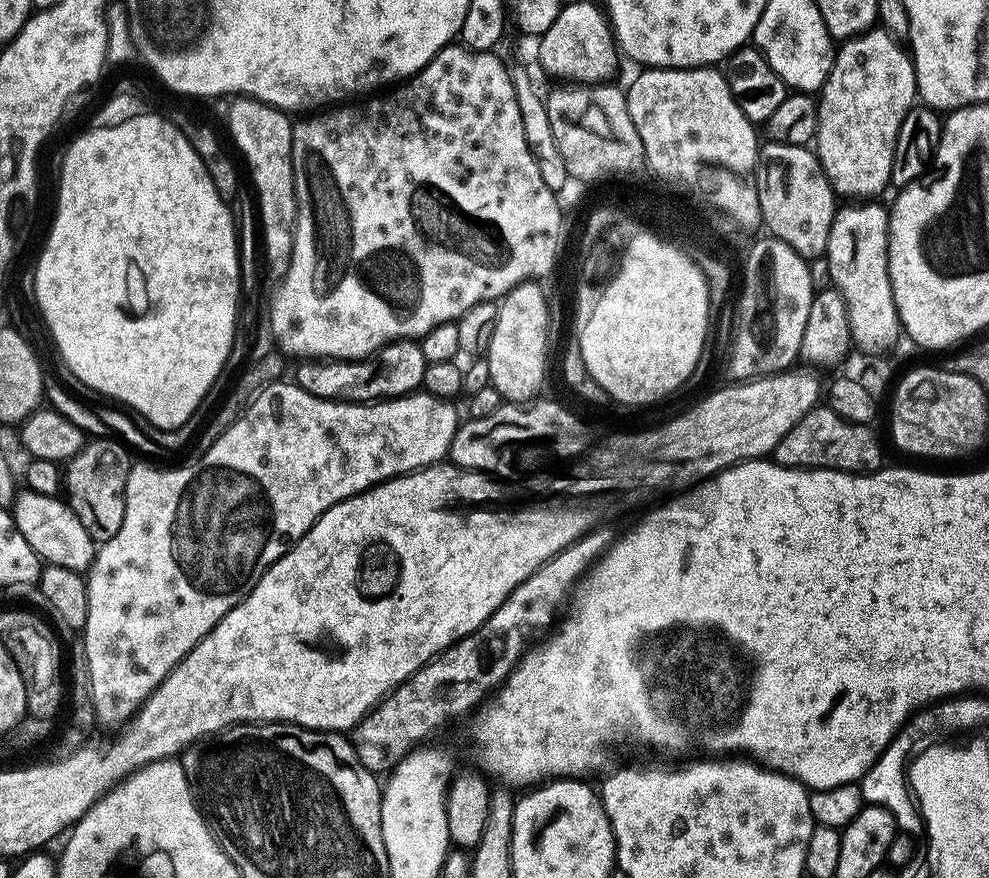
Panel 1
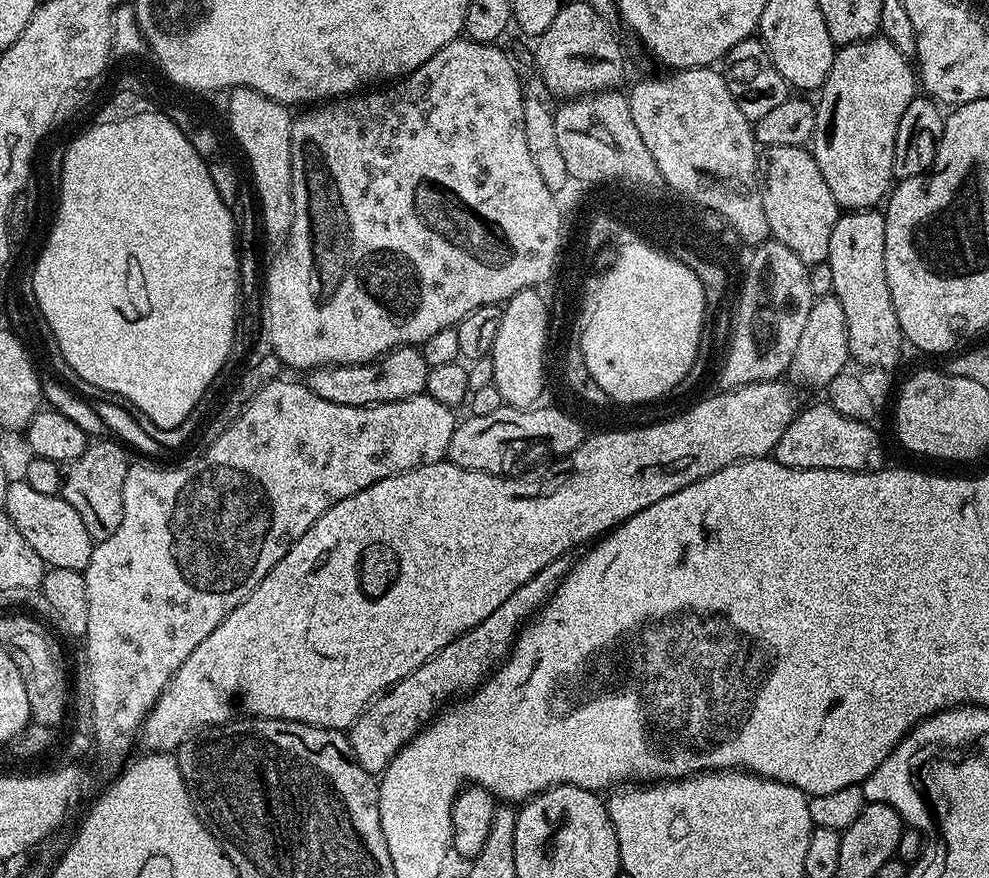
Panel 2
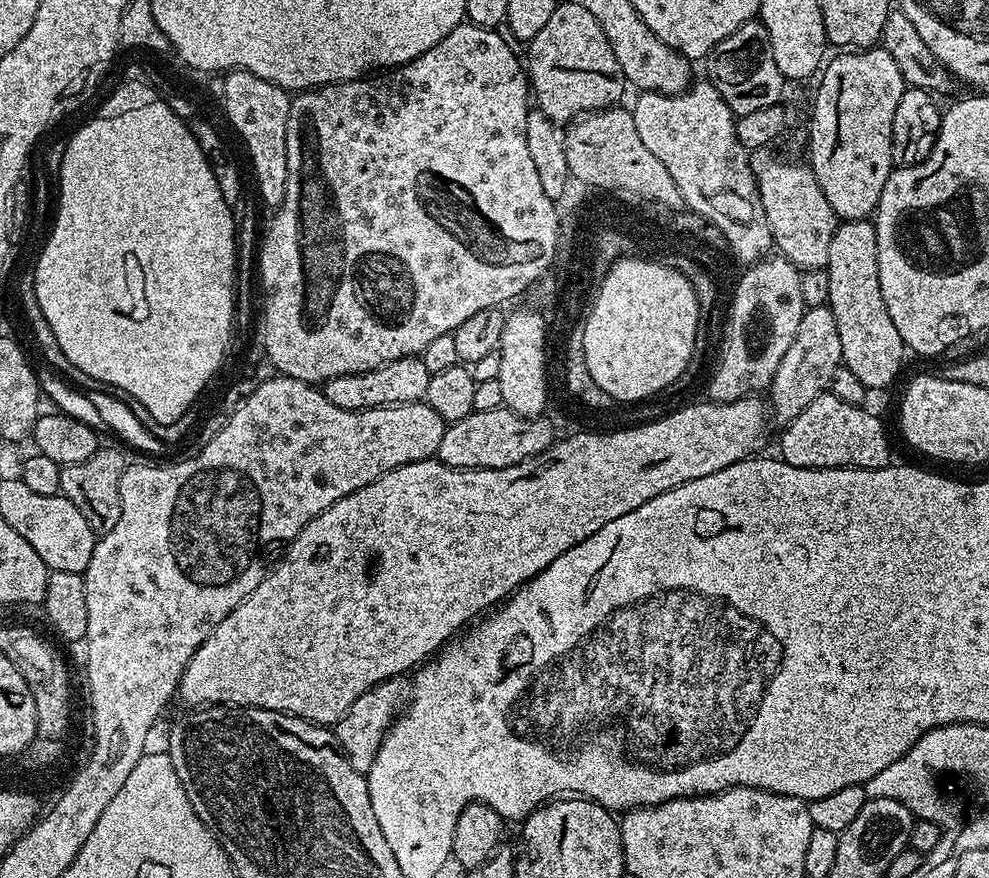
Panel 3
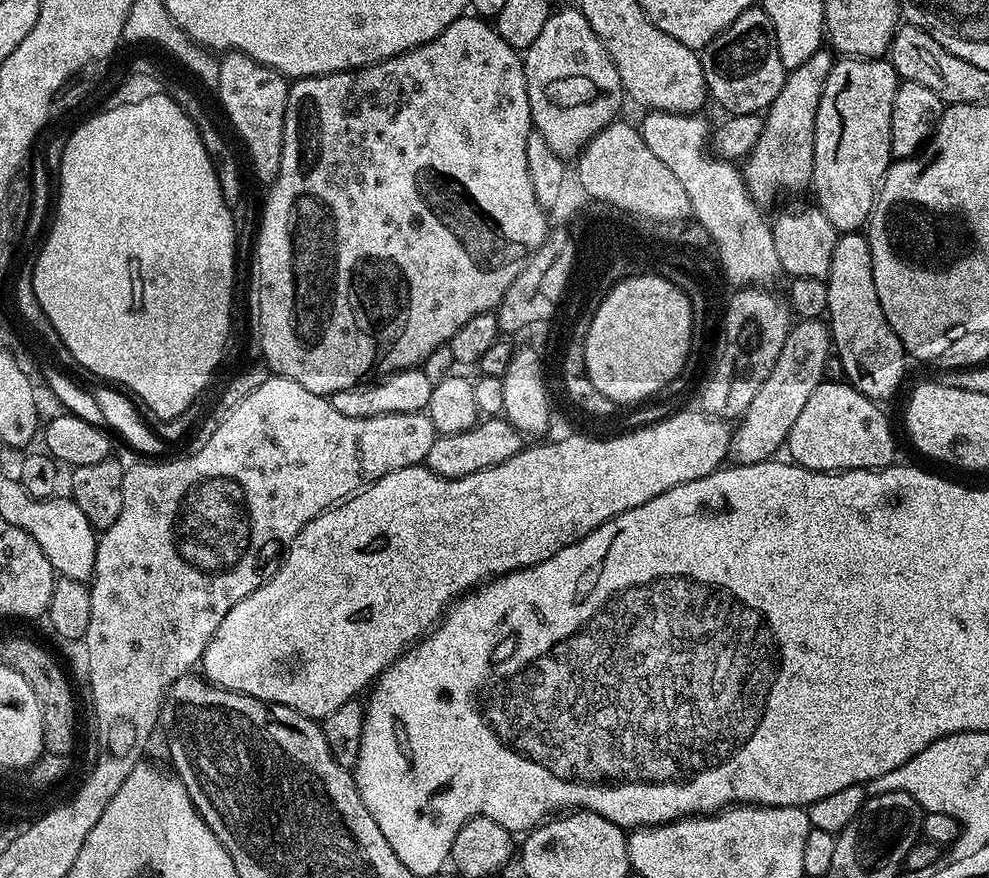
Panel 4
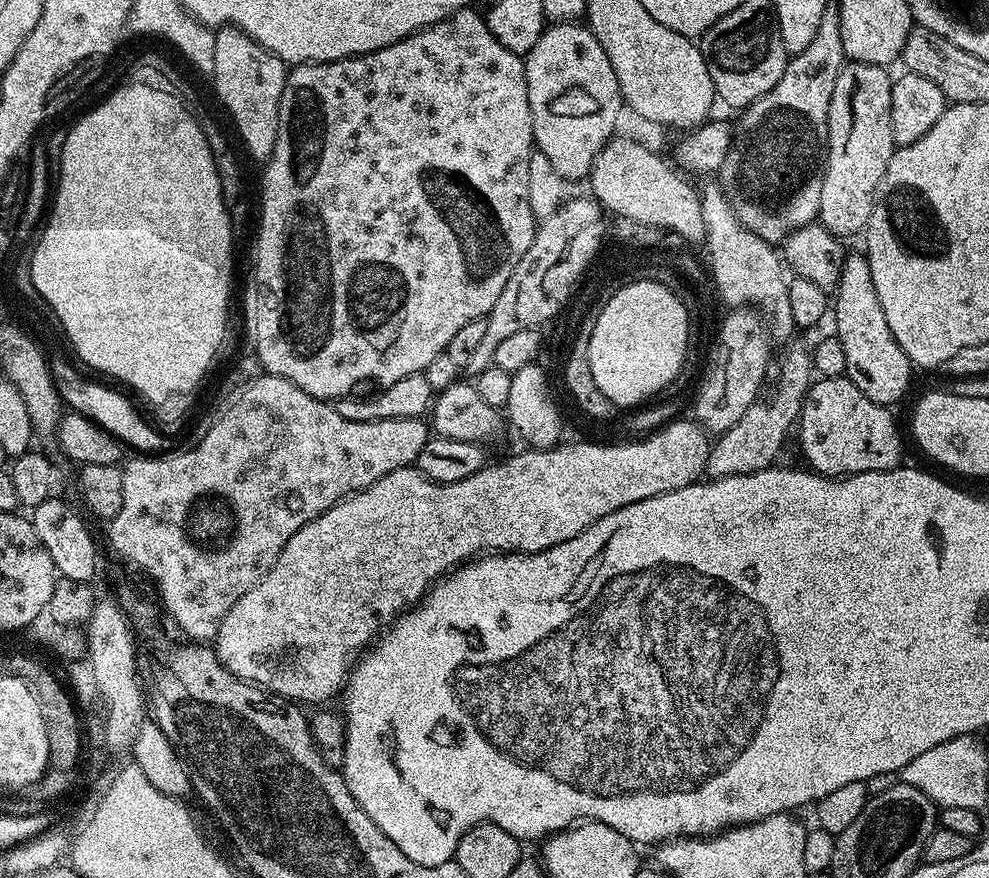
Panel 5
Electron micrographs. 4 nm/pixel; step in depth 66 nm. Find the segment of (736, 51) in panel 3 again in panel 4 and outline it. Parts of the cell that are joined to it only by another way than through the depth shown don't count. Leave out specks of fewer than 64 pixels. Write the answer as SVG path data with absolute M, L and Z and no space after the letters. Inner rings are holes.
M763 7L747 8L717 34L702 50L704 62L704 77L711 99L717 100L728 116L741 116L742 114L763 113L778 98L784 85L786 70L782 66L782 58L778 58L778 38L774 34L774 22L765 14Z

